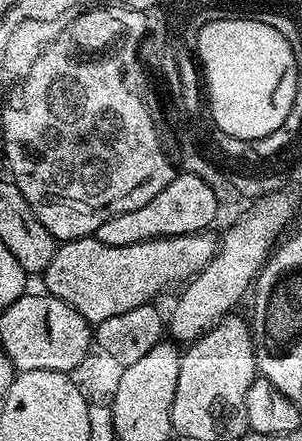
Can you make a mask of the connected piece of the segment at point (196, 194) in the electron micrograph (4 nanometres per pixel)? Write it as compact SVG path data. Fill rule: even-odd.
M182 171L174 176L168 187L164 187L164 191L160 191L160 195L148 199L144 207L124 211L124 215L112 215L108 223L100 223L93 237L100 243L108 243L108 247L132 247L132 243L144 243L157 237L179 237L209 230L218 213L220 206L208 182L196 174Z

